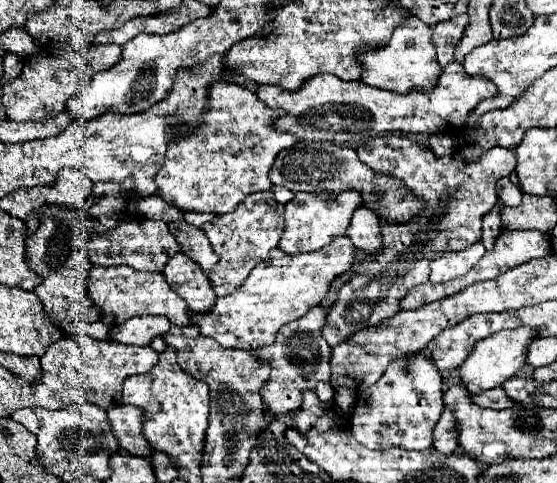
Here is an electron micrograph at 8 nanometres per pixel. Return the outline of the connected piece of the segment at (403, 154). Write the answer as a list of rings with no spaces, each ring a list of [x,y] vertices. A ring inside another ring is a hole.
[[[384,133],[378,135],[376,139],[368,141],[366,145],[362,145],[358,149],[358,157],[370,165],[374,171],[380,173],[390,173],[398,179],[404,179],[406,185],[418,193],[424,201],[426,201],[426,211],[422,213],[422,217],[418,221],[412,221],[410,225],[390,225],[390,223],[380,223],[382,225],[382,235],[384,235],[384,251],[376,257],[366,257],[364,263],[356,265],[356,273],[352,275],[352,279],[338,291],[338,301],[334,303],[332,311],[326,317],[326,325],[322,329],[322,337],[328,341],[330,347],[336,347],[342,341],[348,341],[354,333],[358,333],[360,329],[366,327],[378,327],[384,319],[396,315],[400,311],[400,299],[416,285],[426,283],[428,281],[428,273],[430,273],[430,261],[434,257],[440,257],[442,253],[448,251],[458,251],[458,249],[466,249],[472,243],[480,241],[482,237],[482,217],[486,213],[490,213],[490,209],[498,203],[496,197],[496,181],[504,175],[510,175],[516,167],[516,155],[512,149],[502,149],[502,147],[494,147],[488,149],[480,161],[476,161],[474,165],[466,163],[460,159],[460,155],[448,155],[448,157],[436,157],[432,153],[432,149],[428,147],[420,147],[418,143],[414,143],[412,139],[406,137],[396,137],[392,133]]]

